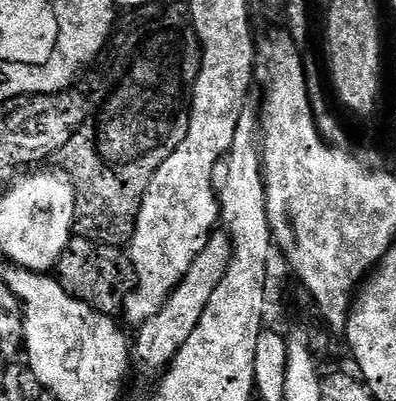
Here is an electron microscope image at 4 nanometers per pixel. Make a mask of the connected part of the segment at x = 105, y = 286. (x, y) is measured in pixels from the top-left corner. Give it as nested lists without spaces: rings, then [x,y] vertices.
[[[78,236],[72,237],[65,252],[59,257],[57,277],[65,292],[69,292],[77,300],[88,302],[94,310],[112,316],[122,311],[125,300],[136,287],[135,269],[130,257],[120,247]]]

